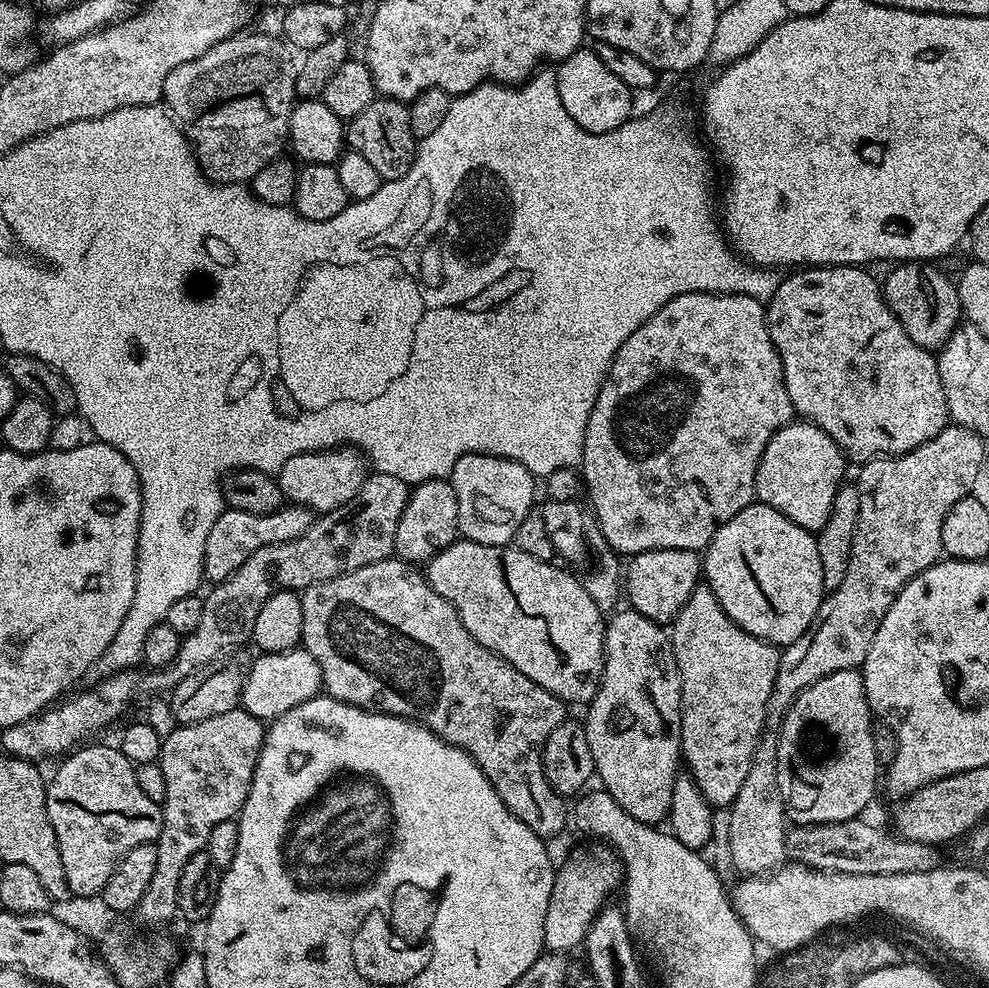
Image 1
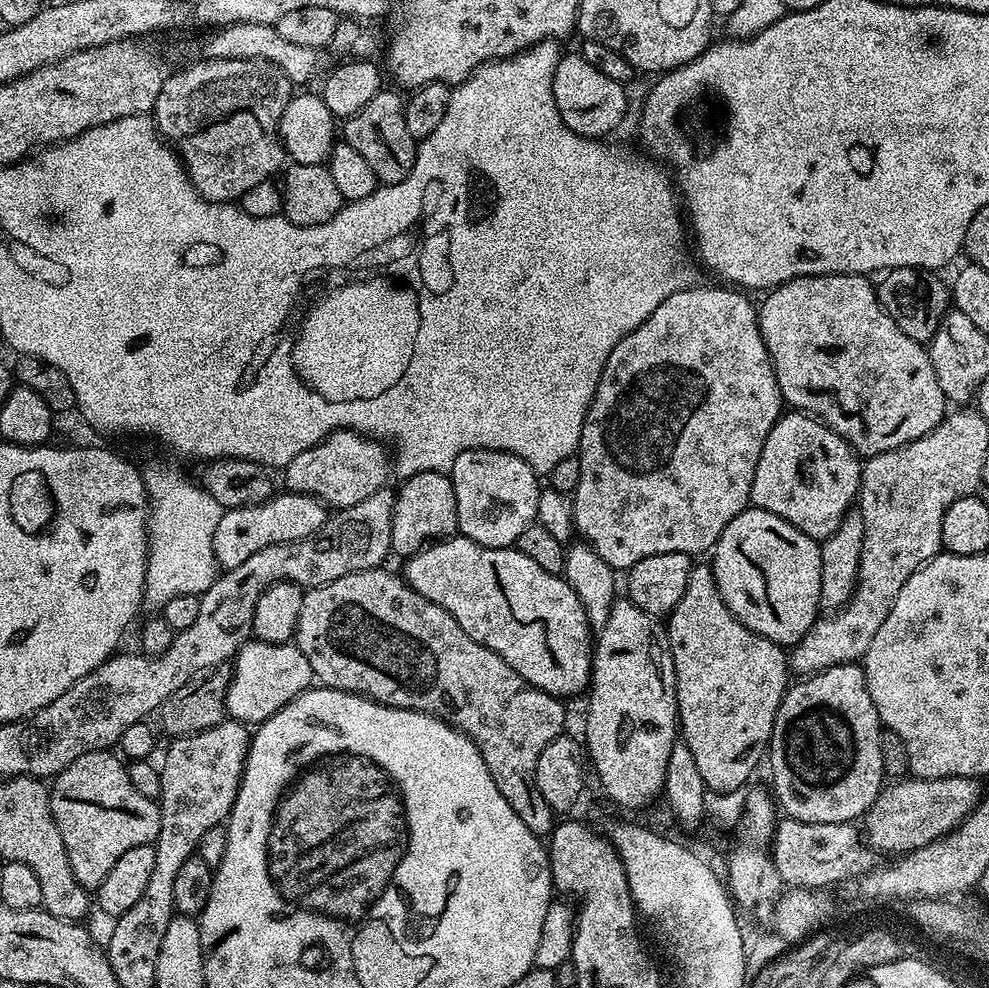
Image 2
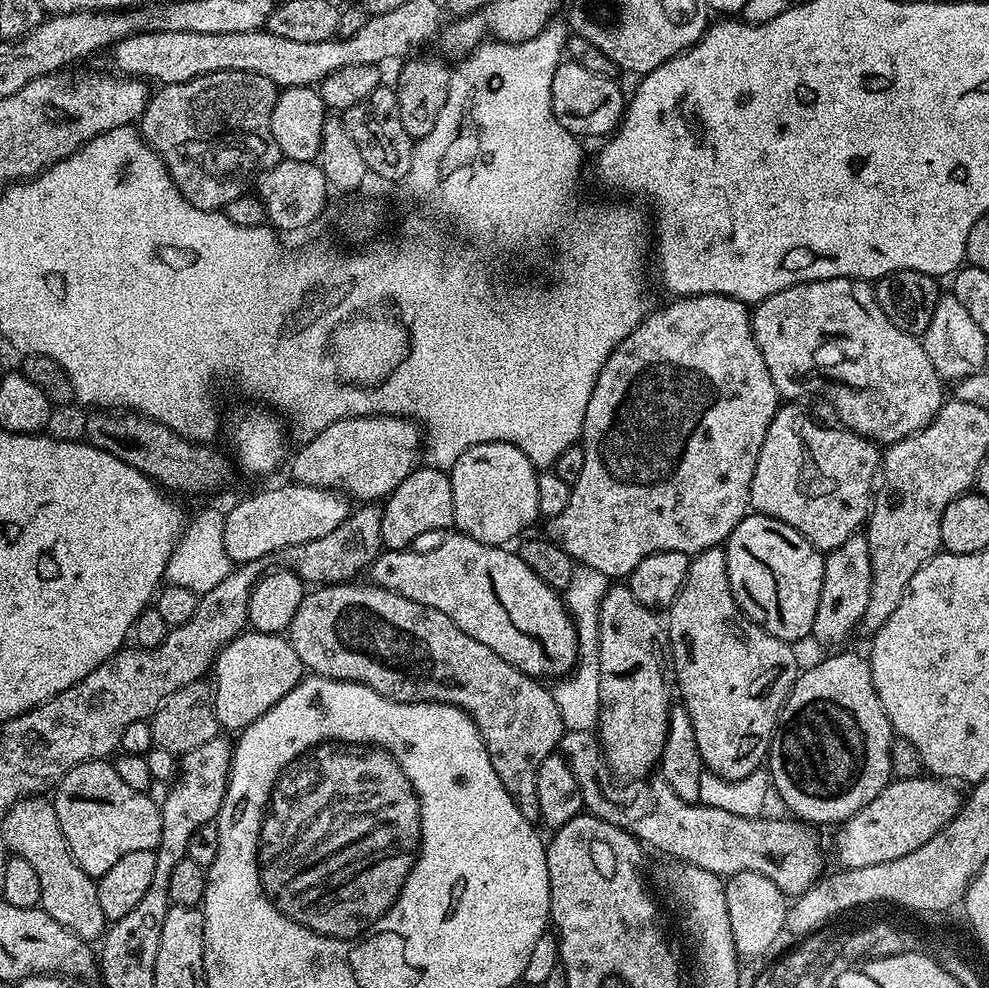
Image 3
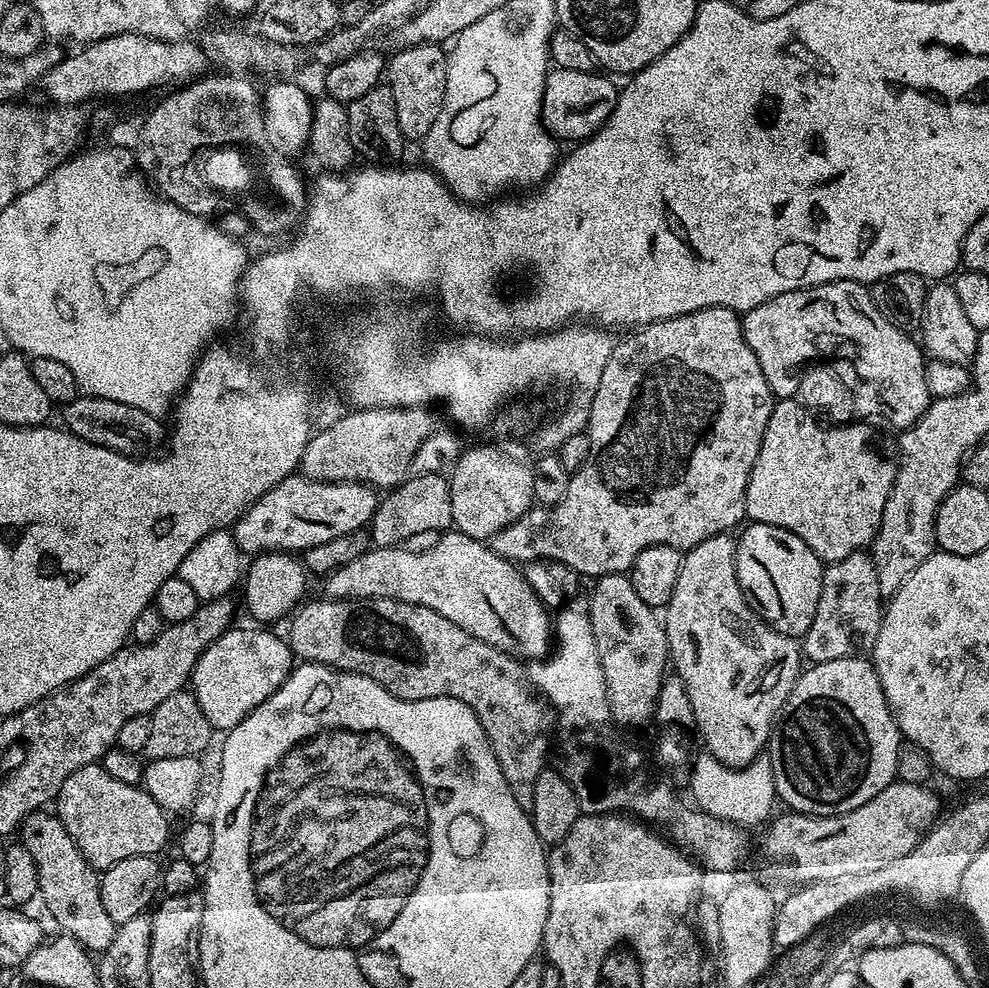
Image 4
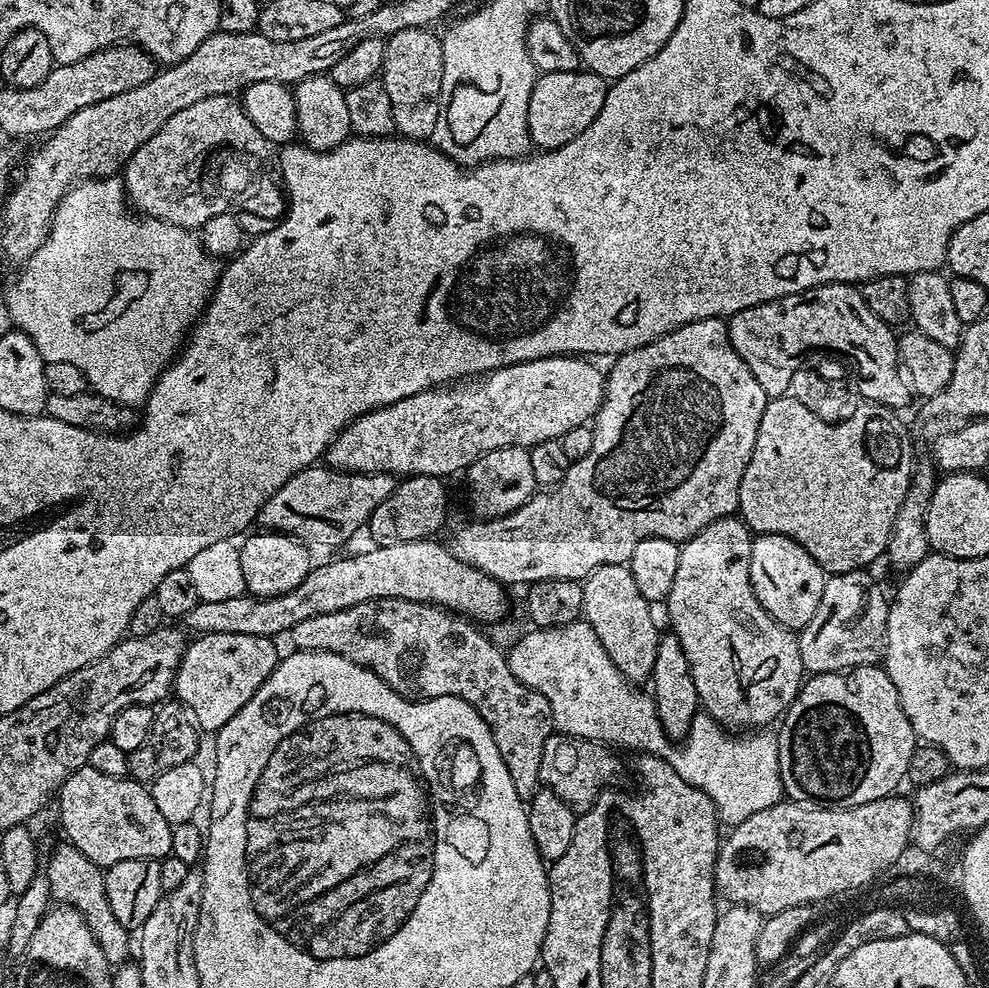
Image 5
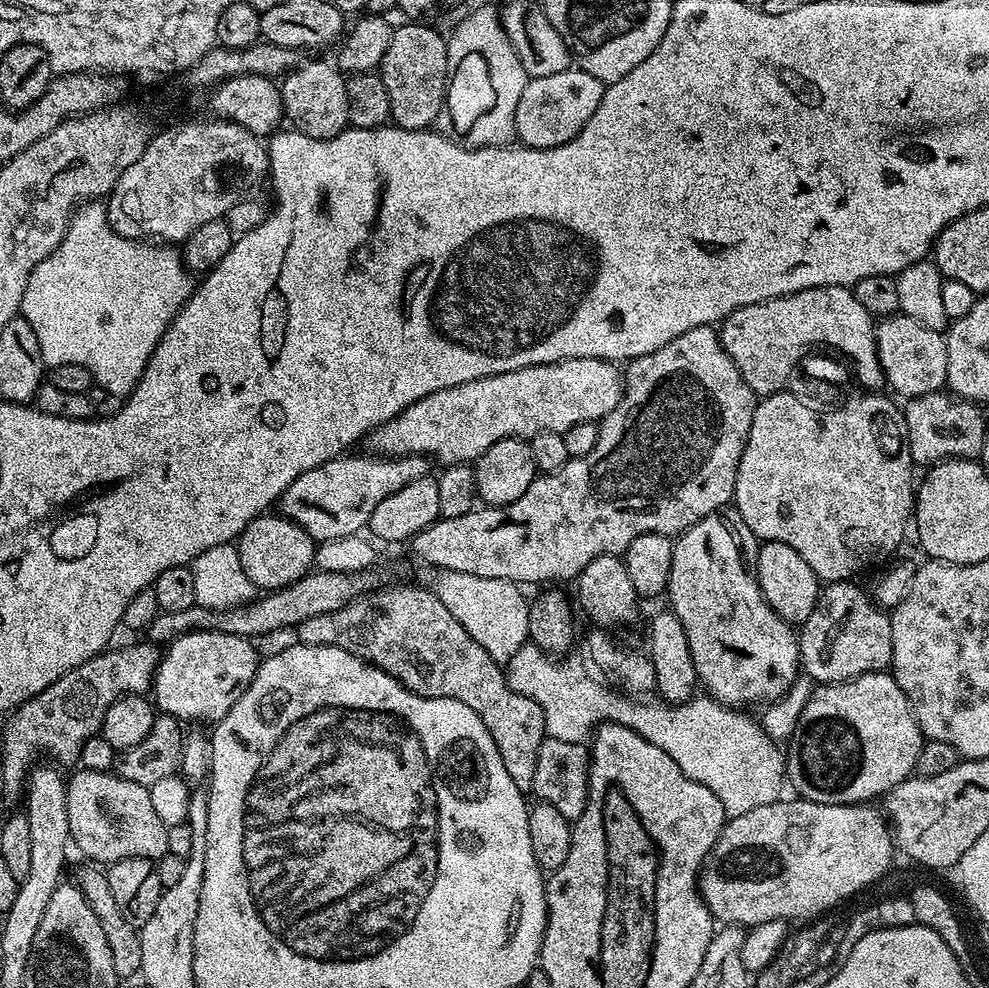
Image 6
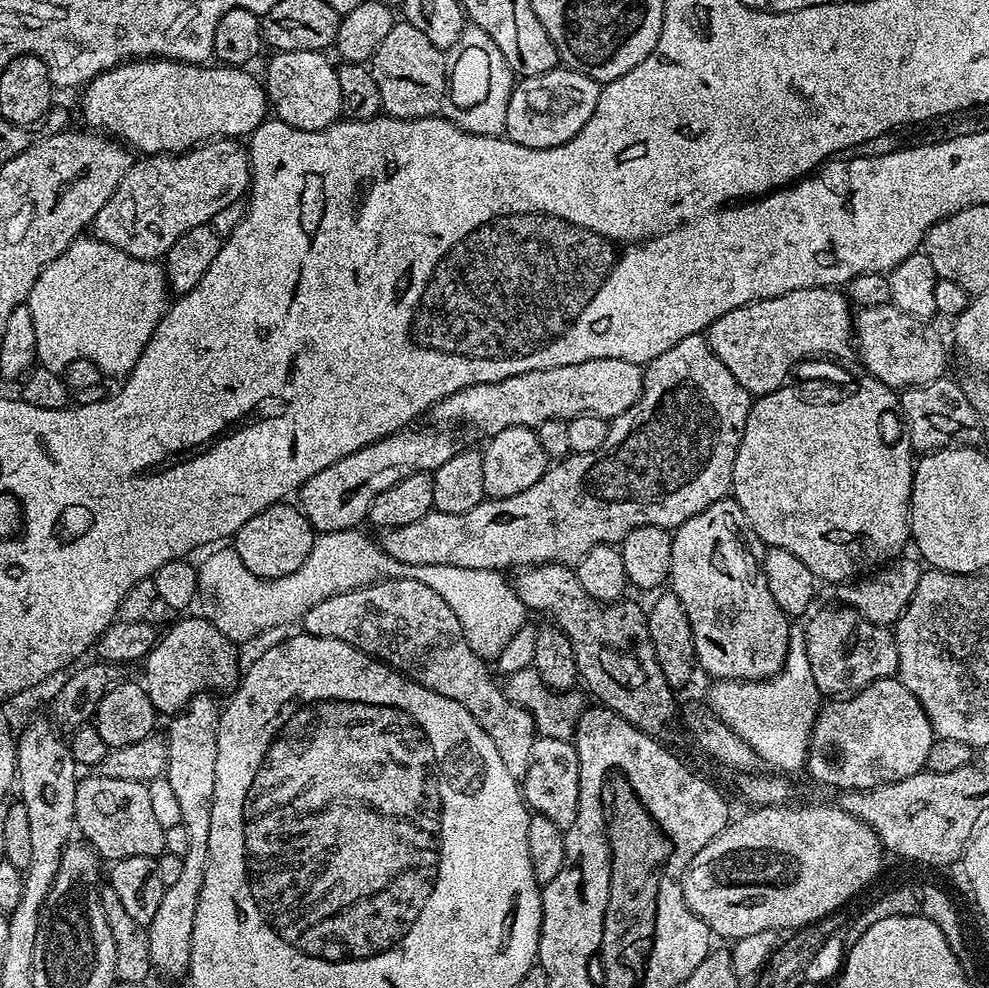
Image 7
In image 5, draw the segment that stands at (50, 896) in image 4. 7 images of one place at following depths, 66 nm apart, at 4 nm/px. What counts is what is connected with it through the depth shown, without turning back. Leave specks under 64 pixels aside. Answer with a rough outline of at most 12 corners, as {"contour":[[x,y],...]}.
{"contour":[[61,842],[46,860],[52,900],[75,908],[109,965],[130,930],[106,899],[105,869]]}

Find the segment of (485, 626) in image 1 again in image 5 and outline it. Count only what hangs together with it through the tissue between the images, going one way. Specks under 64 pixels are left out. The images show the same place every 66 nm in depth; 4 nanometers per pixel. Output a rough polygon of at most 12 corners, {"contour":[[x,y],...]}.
{"contour":[[437,539],[317,563],[294,590],[201,600],[201,636],[276,638],[367,600],[434,604],[481,625],[505,585]]}

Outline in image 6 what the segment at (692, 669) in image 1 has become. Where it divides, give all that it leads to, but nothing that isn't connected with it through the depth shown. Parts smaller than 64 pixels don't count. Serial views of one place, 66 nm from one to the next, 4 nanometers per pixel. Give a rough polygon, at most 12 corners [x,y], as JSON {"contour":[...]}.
{"contour":[[735,510],[672,546],[666,600],[696,679],[727,706],[801,675]]}

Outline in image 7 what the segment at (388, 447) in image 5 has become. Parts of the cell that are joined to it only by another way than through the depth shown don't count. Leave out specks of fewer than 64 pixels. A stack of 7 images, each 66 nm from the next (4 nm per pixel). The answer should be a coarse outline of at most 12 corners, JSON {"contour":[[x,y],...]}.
{"contour":[[622,358],[530,370],[433,404],[440,426],[491,438],[590,413],[611,422],[642,394]]}

